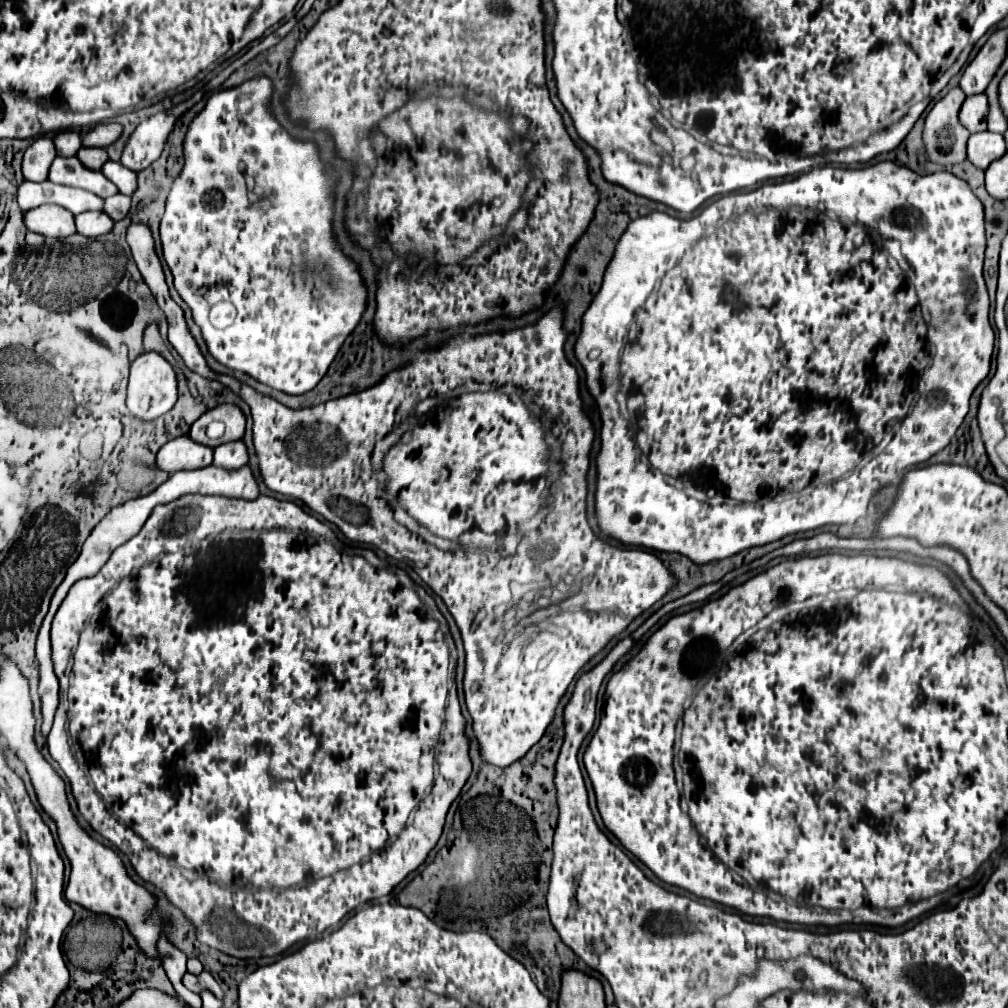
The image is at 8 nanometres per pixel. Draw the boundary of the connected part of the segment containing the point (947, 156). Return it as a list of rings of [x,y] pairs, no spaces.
[[[952,88],[926,116],[924,146],[926,154],[936,164],[958,164],[966,158],[966,140],[970,132],[960,124],[958,112],[966,94]]]

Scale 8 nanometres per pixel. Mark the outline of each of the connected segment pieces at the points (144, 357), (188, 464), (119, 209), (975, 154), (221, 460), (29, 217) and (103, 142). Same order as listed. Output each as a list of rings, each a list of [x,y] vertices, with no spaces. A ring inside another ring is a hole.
[[[142,352],[130,366],[130,384],[128,384],[128,410],[144,420],[154,420],[166,414],[178,400],[178,382],[174,368],[158,352]]]
[[[190,436],[174,438],[164,444],[156,456],[156,466],[166,472],[196,470],[212,464],[212,448],[192,442]]]
[[[116,194],[116,196],[110,196],[104,200],[104,212],[112,218],[112,220],[122,220],[128,210],[130,210],[130,196],[124,196],[124,194]]]
[[[986,130],[980,134],[978,132],[972,134],[968,140],[968,160],[982,170],[986,170],[990,162],[1002,158],[1004,154],[1006,154],[1006,144],[1002,134],[994,134]]]
[[[242,440],[238,442],[228,442],[224,446],[218,446],[214,450],[214,464],[234,470],[234,468],[242,468],[244,464],[248,464],[248,448]]]
[[[56,204],[28,210],[24,214],[24,222],[28,230],[42,236],[50,236],[50,238],[68,238],[76,232],[74,214]]]
[[[100,124],[92,132],[84,136],[84,146],[96,146],[96,148],[106,148],[114,144],[122,134],[122,124]]]

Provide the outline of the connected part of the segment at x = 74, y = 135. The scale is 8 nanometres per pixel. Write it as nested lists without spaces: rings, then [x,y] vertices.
[[[66,130],[54,136],[54,144],[58,150],[58,156],[76,156],[76,152],[82,146],[82,134],[78,130]]]

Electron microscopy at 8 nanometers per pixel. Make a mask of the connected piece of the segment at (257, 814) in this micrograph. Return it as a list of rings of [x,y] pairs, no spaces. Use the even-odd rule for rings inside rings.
[[[186,494],[186,496],[176,498],[176,502],[168,502],[166,506],[164,504],[156,506],[154,512],[150,514],[150,518],[146,520],[146,524],[142,526],[142,530],[132,540],[128,540],[126,544],[116,548],[114,554],[110,556],[110,560],[102,566],[102,570],[96,576],[82,578],[82,580],[78,580],[70,588],[68,596],[64,598],[62,606],[58,608],[54,620],[52,620],[50,639],[52,658],[54,658],[54,672],[58,676],[60,686],[60,702],[55,713],[52,728],[48,734],[48,750],[52,754],[52,758],[60,764],[62,772],[66,774],[66,778],[70,780],[72,794],[74,794],[74,798],[78,802],[80,814],[90,822],[90,826],[96,832],[100,832],[106,840],[110,840],[120,852],[124,852],[130,858],[132,866],[136,868],[136,872],[146,882],[150,882],[156,888],[164,890],[168,900],[172,904],[176,904],[192,920],[192,924],[198,930],[200,942],[204,942],[210,948],[216,948],[216,950],[220,950],[220,952],[224,952],[228,956],[234,956],[234,958],[245,960],[265,956],[279,956],[282,952],[286,952],[292,944],[296,944],[300,940],[306,940],[310,936],[320,936],[328,928],[336,926],[354,908],[358,908],[358,906],[362,906],[362,904],[366,904],[370,900],[388,896],[410,872],[414,872],[426,860],[430,850],[436,846],[436,842],[438,842],[438,838],[442,834],[442,828],[444,828],[446,812],[448,812],[450,804],[456,800],[456,796],[460,794],[462,786],[466,784],[466,780],[468,780],[468,776],[472,772],[472,760],[470,760],[470,754],[468,754],[470,738],[466,736],[466,720],[462,715],[458,696],[456,696],[456,680],[454,680],[452,672],[450,672],[450,678],[448,678],[448,658],[450,658],[449,669],[455,669],[457,663],[457,652],[451,635],[447,633],[445,636],[445,640],[446,637],[447,640],[450,640],[448,642],[450,654],[448,654],[447,642],[444,642],[444,634],[440,634],[439,622],[426,612],[424,604],[420,602],[420,598],[418,598],[418,594],[414,590],[402,588],[402,584],[398,582],[398,578],[394,574],[390,574],[388,570],[372,566],[366,558],[362,558],[358,554],[348,554],[346,550],[342,550],[340,546],[332,544],[330,540],[336,540],[336,534],[326,524],[322,524],[314,516],[306,514],[298,504],[294,504],[292,501],[276,500],[272,496],[262,496],[262,494],[256,500],[226,498],[226,496],[204,496],[204,494]],[[430,786],[432,786],[430,794],[424,796],[426,788],[430,788]]]

